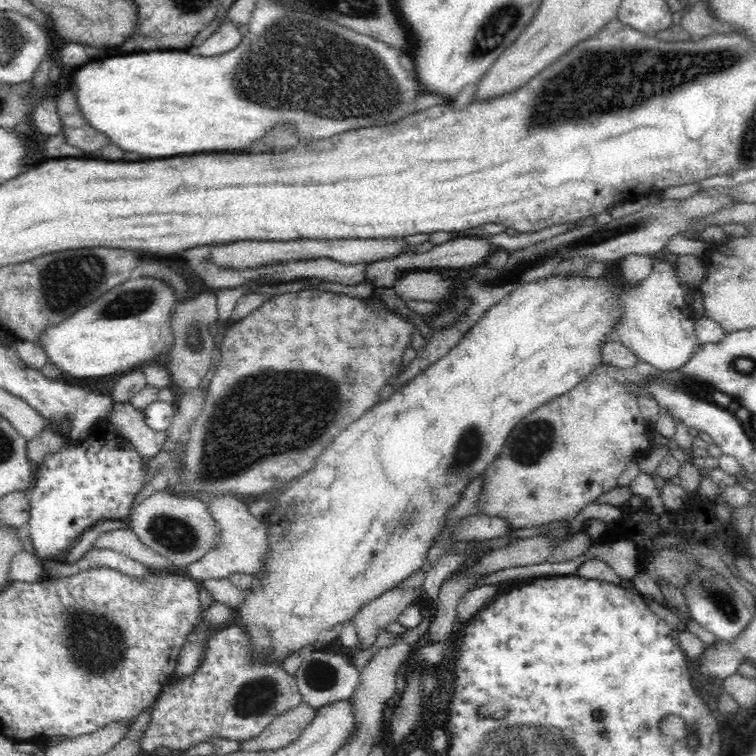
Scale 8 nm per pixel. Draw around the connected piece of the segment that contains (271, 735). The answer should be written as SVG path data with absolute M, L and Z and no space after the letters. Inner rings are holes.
M300 700L296 708L278 714L258 737L242 743L240 750L276 750L289 746L302 736L302 731L314 720L320 709L321 707L313 708Z

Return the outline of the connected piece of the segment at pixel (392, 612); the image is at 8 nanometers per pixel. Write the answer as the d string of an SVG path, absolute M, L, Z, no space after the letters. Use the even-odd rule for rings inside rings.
M423 586L417 591L392 588L363 605L352 620L361 649L372 646L389 624L400 621L407 606L416 604L423 592Z

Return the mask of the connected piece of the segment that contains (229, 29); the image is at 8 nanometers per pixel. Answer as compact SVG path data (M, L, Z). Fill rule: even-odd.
M228 13L224 16L221 24L193 53L203 57L223 55L234 50L241 41L243 35L238 31L238 26L228 19Z

